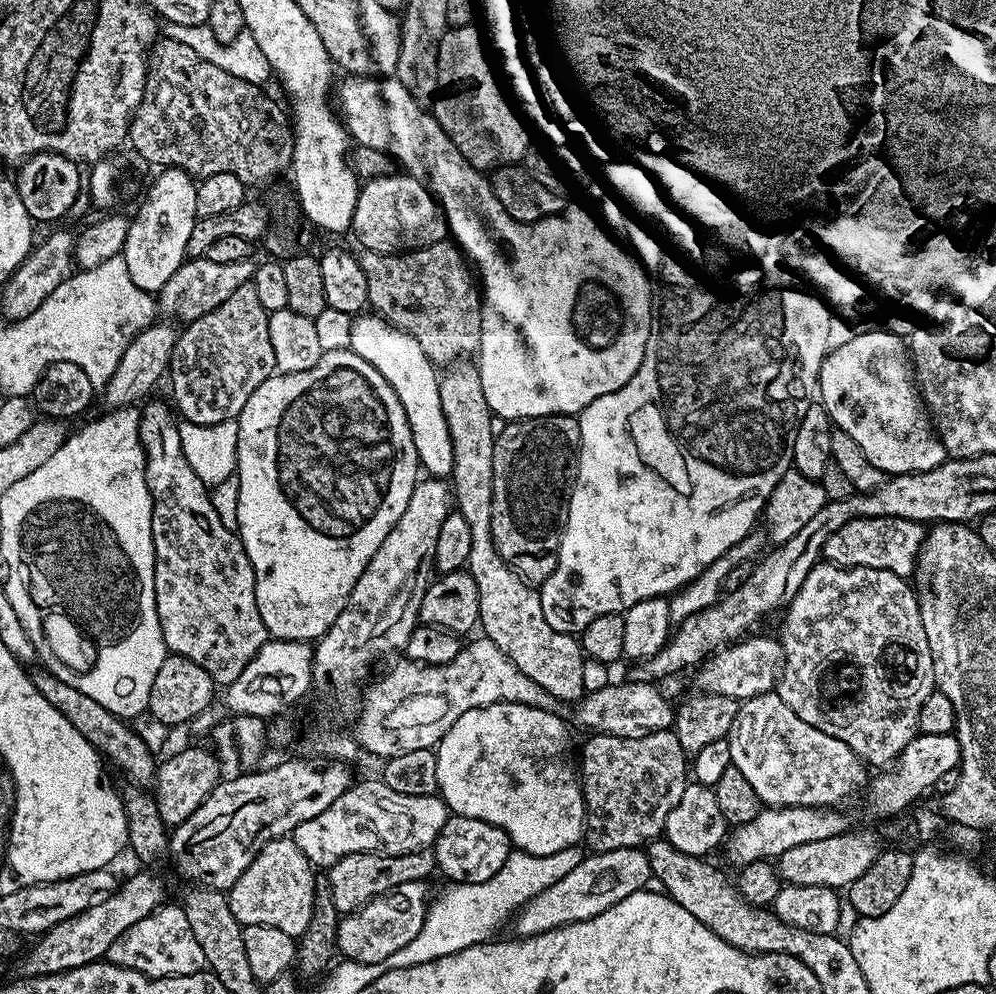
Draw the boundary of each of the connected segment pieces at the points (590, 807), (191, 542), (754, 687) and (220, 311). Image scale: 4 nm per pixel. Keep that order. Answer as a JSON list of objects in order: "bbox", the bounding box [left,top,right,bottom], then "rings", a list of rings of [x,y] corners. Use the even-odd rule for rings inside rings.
[{"bbox":[578,731,690,852],"rings":[[[675,731],[651,732],[645,736],[626,738],[625,740],[621,736],[602,736],[599,734],[592,734],[587,738],[589,740],[584,744],[584,757],[578,760],[578,775],[582,781],[584,790],[584,811],[586,813],[586,827],[583,839],[586,841],[586,844],[588,840],[589,849],[592,852],[609,852],[610,850],[618,850],[619,848],[639,848],[651,844],[653,840],[661,839],[670,810],[674,810],[674,806],[678,806],[682,794],[688,789],[690,783],[690,760],[689,757],[684,755]]]},{"bbox":[138,403,269,686],"rings":[[[167,403],[147,404],[139,409],[138,434],[144,447],[144,477],[152,499],[152,541],[156,559],[154,594],[162,638],[171,655],[198,662],[217,685],[227,686],[236,681],[242,670],[246,670],[254,654],[258,654],[265,640],[269,639],[262,614],[258,614],[254,570],[239,535],[227,529],[214,510],[205,477],[194,474],[190,462],[186,462],[184,443],[180,441],[180,429],[173,409]]]},{"bbox":[696,635,784,702],"rings":[[[756,635],[722,648],[699,665],[696,684],[700,688],[697,689],[701,693],[728,696],[737,702],[773,691],[784,674],[784,648],[779,639]]]},{"bbox":[170,282,276,424],"rings":[[[249,282],[238,286],[222,306],[185,328],[188,329],[177,335],[170,367],[175,411],[190,424],[236,420],[250,394],[276,372],[268,337],[268,311],[258,302],[258,294],[254,294],[254,286]]]}]

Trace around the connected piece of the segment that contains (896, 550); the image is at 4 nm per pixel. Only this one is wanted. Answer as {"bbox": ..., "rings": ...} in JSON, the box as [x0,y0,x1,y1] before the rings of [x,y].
{"bbox":[822,516,926,578],"rings":[[[893,516],[851,520],[830,536],[822,553],[823,559],[841,568],[877,568],[905,578],[918,568],[926,539],[926,528],[919,520],[903,520]]]}

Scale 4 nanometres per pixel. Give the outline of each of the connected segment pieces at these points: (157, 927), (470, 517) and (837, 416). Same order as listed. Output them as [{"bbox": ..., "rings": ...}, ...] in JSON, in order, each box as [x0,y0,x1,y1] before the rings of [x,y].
[{"bbox":[106,902,205,976],"rings":[[[171,902],[156,908],[146,918],[134,922],[130,930],[118,934],[114,946],[110,946],[106,957],[107,963],[117,964],[147,976],[189,976],[205,971],[202,946],[194,938],[194,930],[186,918],[183,907],[176,908]]]},{"bbox":[439,362,586,702],"rings":[[[468,362],[461,363],[439,377],[440,398],[442,400],[442,414],[446,418],[446,430],[450,430],[450,446],[454,454],[454,466],[450,477],[450,491],[454,497],[454,508],[466,518],[467,525],[470,526],[470,558],[466,565],[466,571],[474,578],[478,586],[478,602],[480,603],[480,622],[479,627],[484,628],[483,635],[526,678],[538,682],[542,690],[546,690],[558,702],[575,702],[586,695],[582,682],[583,662],[586,659],[584,649],[580,647],[580,641],[575,635],[559,632],[546,622],[546,614],[542,614],[542,602],[540,593],[533,585],[529,584],[502,559],[494,546],[492,538],[492,527],[490,518],[494,512],[494,442],[496,441],[496,432],[492,423],[494,417],[492,411],[488,408],[486,396],[482,394],[480,385],[479,367],[468,365]]]},{"bbox":[818,330,946,474],"rings":[[[879,330],[880,332],[860,332],[857,331],[850,338],[850,342],[846,342],[846,346],[838,346],[831,349],[825,356],[822,366],[820,367],[820,383],[818,385],[818,400],[827,410],[828,416],[832,419],[833,425],[839,431],[850,434],[850,438],[854,438],[854,442],[858,442],[858,446],[862,446],[862,454],[866,454],[866,458],[874,466],[878,466],[878,470],[882,470],[885,474],[899,474],[902,472],[925,472],[926,470],[934,470],[934,466],[943,464],[946,459],[944,444],[936,434],[934,421],[920,395],[918,381],[914,375],[914,369],[910,363],[910,352],[899,335],[891,330]]]}]

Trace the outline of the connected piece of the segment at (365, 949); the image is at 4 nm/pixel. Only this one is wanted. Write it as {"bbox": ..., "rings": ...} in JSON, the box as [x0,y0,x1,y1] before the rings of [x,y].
{"bbox":[336,880,430,964],"rings":[[[423,880],[402,882],[402,886],[394,886],[390,891],[366,902],[366,906],[341,915],[336,939],[339,955],[345,960],[373,964],[390,958],[390,954],[414,942],[426,922],[430,903],[428,886]]]}

